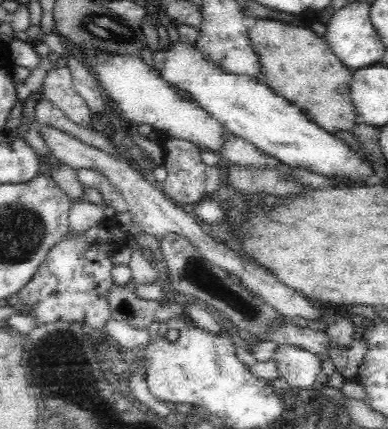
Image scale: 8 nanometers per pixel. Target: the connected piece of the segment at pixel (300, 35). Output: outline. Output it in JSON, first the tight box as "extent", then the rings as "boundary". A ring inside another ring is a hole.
{"extent":[248,18,358,133],"boundary":[[[259,18],[248,32],[259,56],[263,80],[277,95],[299,107],[309,119],[329,133],[350,131],[358,117],[350,98],[354,71],[343,65],[324,37],[317,36],[310,27]]]}

